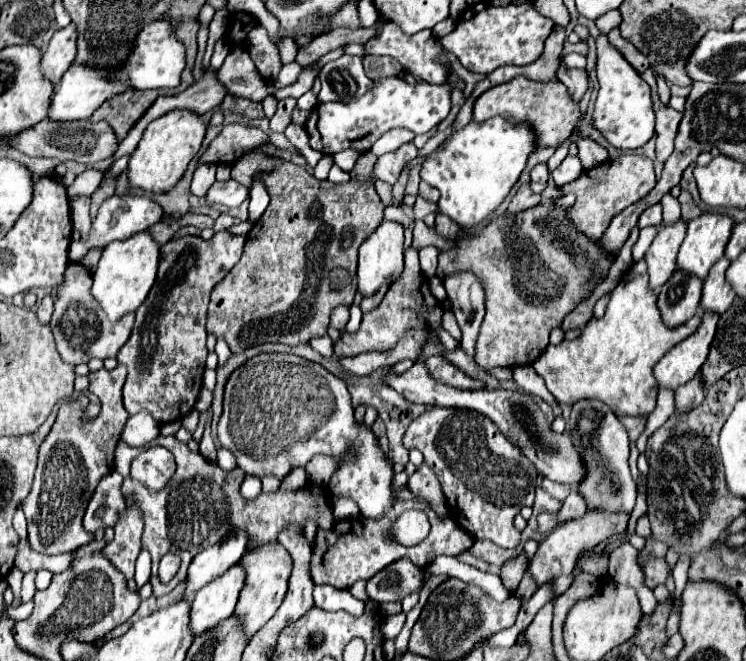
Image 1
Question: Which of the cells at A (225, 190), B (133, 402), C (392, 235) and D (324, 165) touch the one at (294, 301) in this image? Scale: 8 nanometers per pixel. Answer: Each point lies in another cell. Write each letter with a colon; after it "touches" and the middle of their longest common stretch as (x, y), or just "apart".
A: touches (239, 182)
B: touches (220, 281)
C: touches (358, 252)
D: touches (318, 179)

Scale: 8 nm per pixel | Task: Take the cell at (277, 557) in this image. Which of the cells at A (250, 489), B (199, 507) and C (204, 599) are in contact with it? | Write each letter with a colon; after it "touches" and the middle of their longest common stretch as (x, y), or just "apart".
A: apart
B: touches (267, 544)
C: touches (242, 587)

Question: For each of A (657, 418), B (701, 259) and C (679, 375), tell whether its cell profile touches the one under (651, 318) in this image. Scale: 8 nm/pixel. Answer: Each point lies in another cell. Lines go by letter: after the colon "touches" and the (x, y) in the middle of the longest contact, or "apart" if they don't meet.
A: touches (656, 401)
B: apart
C: touches (671, 348)

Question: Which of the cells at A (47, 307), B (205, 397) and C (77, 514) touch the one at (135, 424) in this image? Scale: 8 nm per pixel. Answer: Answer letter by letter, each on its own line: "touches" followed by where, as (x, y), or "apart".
A: apart
B: apart
C: touches (123, 426)

